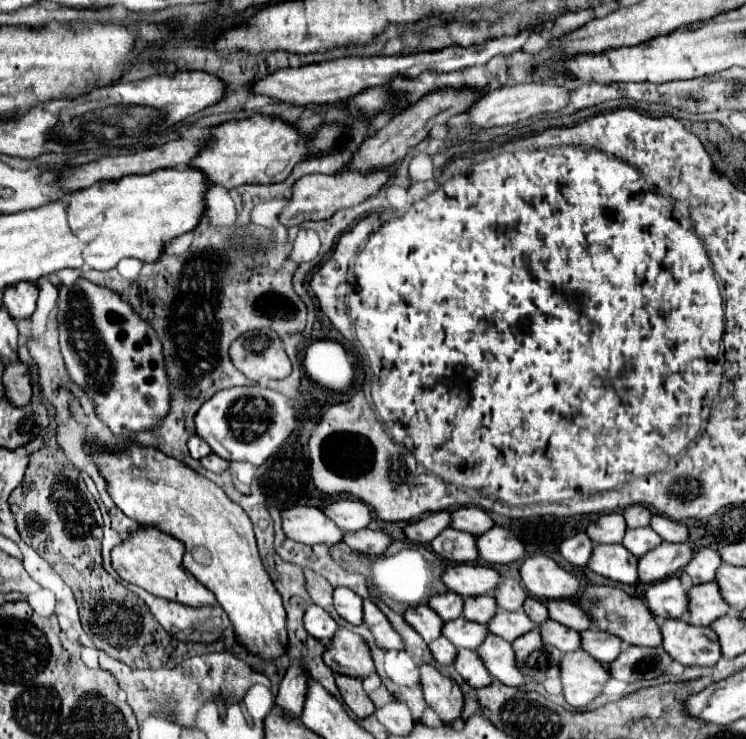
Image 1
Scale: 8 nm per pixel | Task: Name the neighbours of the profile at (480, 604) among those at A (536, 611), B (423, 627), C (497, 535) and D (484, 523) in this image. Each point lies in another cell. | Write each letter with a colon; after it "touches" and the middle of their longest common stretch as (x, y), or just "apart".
A: apart
B: apart
C: apart
D: apart

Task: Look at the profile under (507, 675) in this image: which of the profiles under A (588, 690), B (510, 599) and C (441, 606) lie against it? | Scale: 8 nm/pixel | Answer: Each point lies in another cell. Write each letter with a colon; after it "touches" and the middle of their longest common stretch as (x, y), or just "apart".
A: apart
B: apart
C: apart

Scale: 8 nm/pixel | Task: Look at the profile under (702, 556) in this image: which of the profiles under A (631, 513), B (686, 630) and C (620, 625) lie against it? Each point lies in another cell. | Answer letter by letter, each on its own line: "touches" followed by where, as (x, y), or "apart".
A: apart
B: apart
C: apart

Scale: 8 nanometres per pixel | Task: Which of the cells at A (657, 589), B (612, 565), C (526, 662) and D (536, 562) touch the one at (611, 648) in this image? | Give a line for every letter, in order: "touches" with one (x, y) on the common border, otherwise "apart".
A: apart
B: apart
C: apart
D: apart

